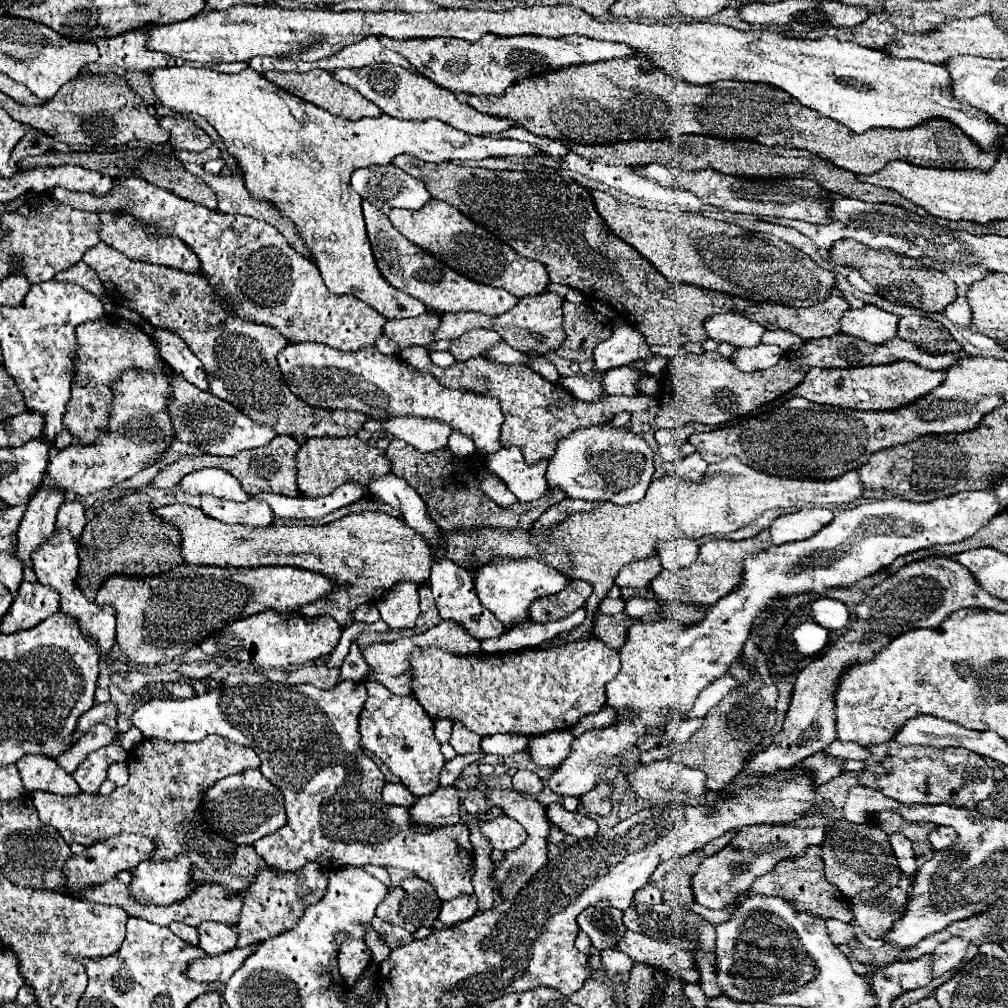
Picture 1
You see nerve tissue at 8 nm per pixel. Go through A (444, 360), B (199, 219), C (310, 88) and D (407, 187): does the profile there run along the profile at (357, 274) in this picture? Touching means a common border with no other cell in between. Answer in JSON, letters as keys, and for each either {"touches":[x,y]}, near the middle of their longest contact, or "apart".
{"A":"apart","B":{"touches":[345,294]},"C":{"touches":[316,104]},"D":{"touches":[360,168]}}

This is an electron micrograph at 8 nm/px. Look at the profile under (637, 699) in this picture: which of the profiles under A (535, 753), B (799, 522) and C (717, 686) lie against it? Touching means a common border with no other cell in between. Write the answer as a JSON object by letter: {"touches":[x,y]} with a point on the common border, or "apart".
{"A":{"touches":[568,756]},"B":{"touches":[804,538]},"C":{"touches":[703,689]}}

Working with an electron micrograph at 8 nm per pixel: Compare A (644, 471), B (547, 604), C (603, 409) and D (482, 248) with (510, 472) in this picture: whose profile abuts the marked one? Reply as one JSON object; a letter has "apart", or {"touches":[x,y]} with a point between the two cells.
{"A":{"touches":[545,477]},"B":"apart","C":{"touches":[523,455]},"D":"apart"}

